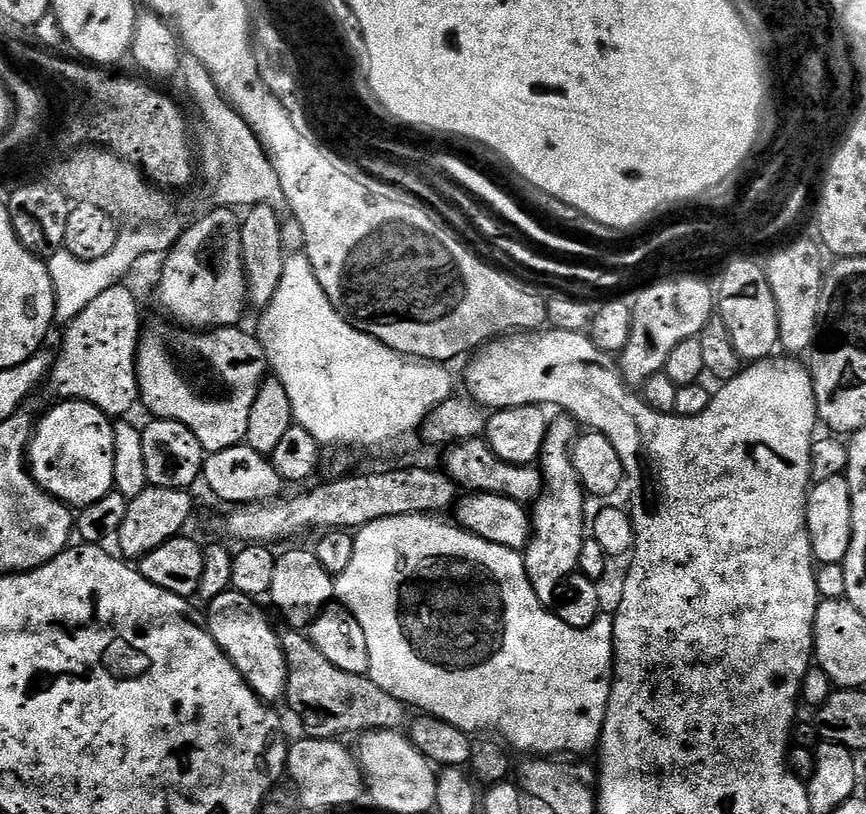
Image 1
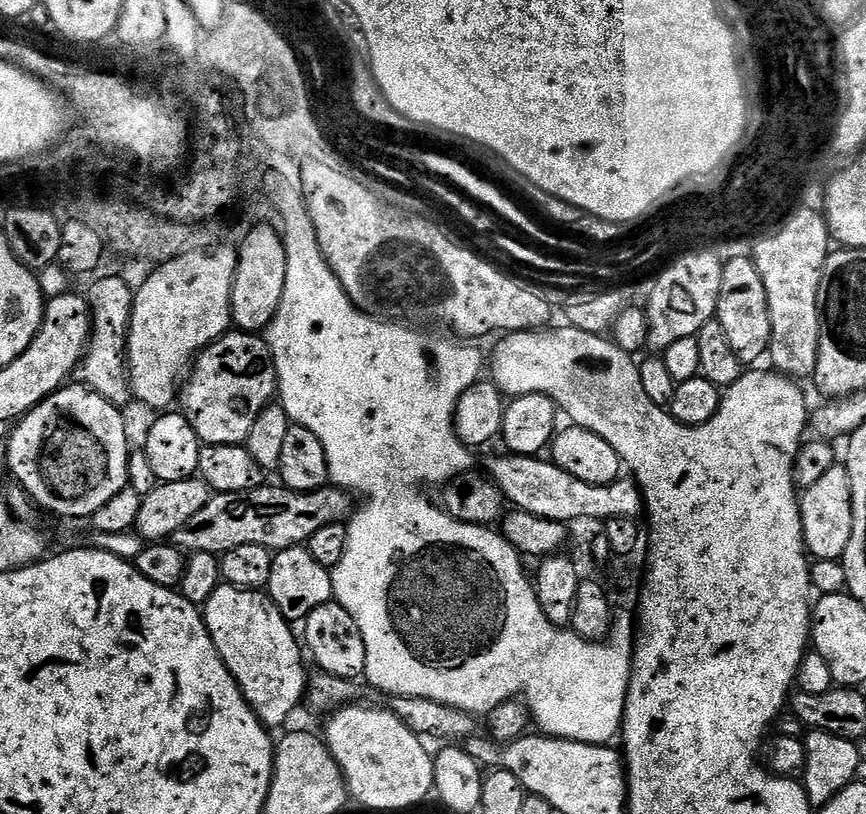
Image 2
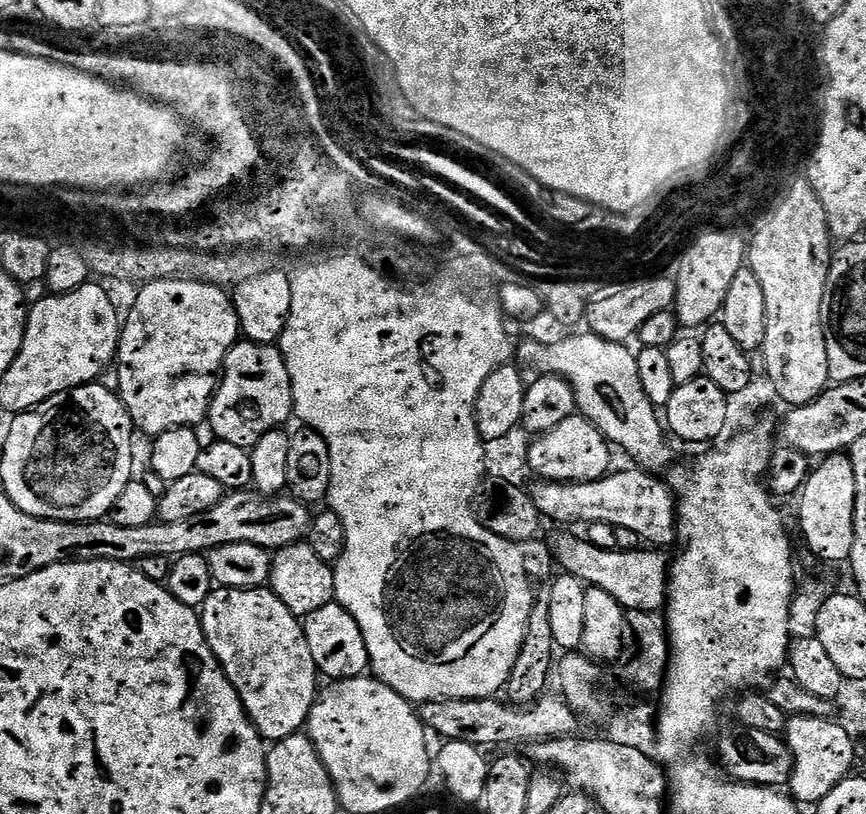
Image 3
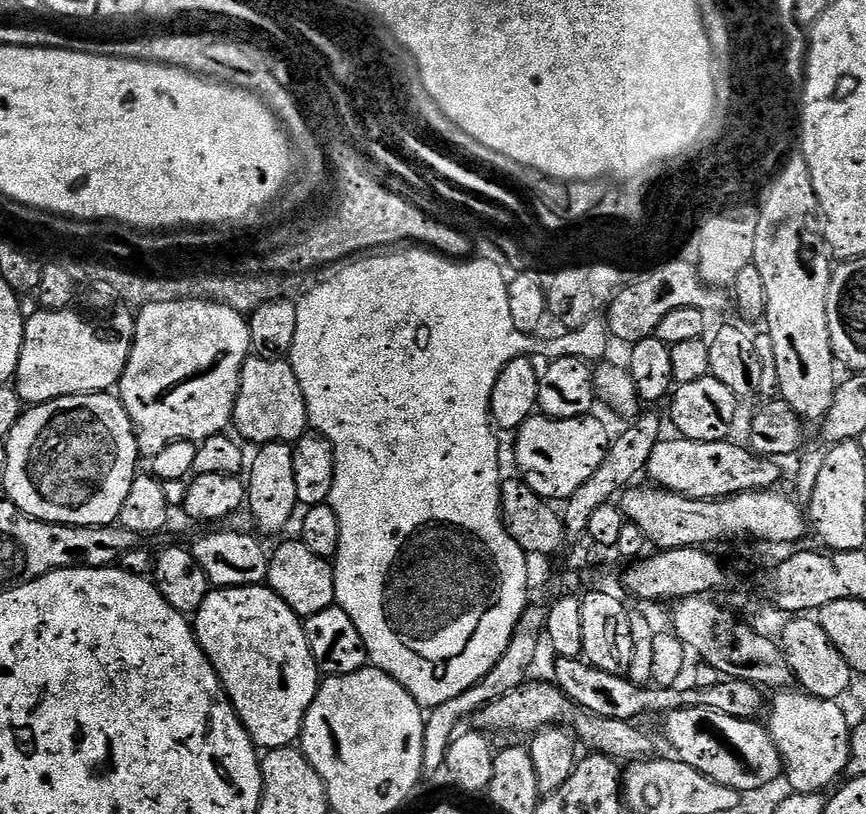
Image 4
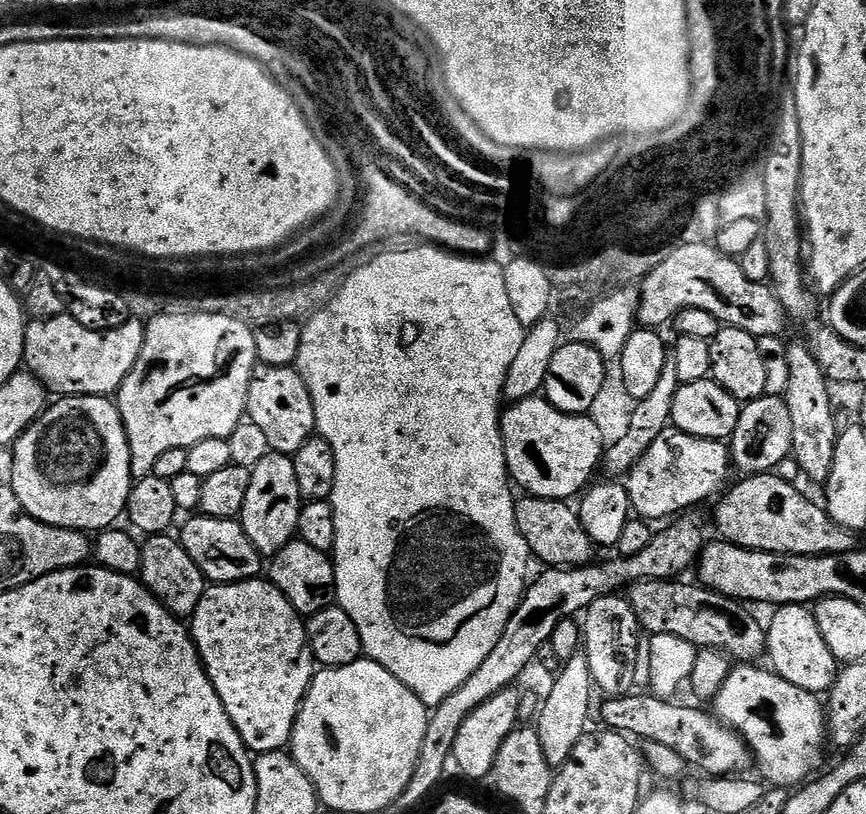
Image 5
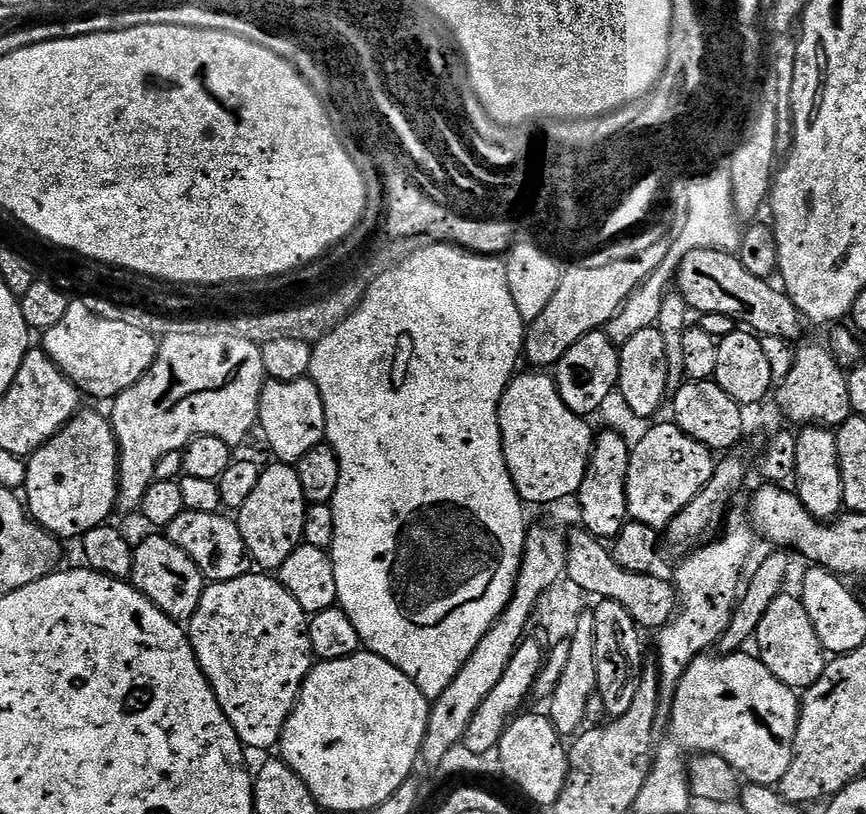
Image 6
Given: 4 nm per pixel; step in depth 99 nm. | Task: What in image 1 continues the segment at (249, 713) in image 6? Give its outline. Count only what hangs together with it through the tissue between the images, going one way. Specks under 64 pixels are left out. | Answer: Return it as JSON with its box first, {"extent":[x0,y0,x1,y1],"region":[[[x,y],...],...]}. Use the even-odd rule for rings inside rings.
{"extent":[206,590,288,701],"region":[[[235,590],[218,594],[218,598],[207,601],[206,627],[216,645],[226,654],[226,658],[230,658],[238,674],[242,674],[244,683],[249,684],[259,700],[283,701],[288,677],[288,656],[282,650],[278,628],[268,621],[267,614],[256,604],[259,603],[253,597]]]}

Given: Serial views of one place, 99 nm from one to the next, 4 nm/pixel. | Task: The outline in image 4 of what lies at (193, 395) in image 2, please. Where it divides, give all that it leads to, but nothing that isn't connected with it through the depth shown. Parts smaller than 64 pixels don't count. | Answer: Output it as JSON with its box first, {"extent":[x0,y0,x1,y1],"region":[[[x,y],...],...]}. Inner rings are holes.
{"extent":[232,354,309,445],"region":[[[263,354],[249,355],[242,366],[240,385],[236,394],[232,410],[232,424],[240,427],[240,432],[248,440],[253,440],[253,445],[261,444],[292,444],[302,438],[309,427],[308,411],[302,394],[302,386],[298,386],[298,378],[294,374],[291,363],[284,358],[269,358]]]}

